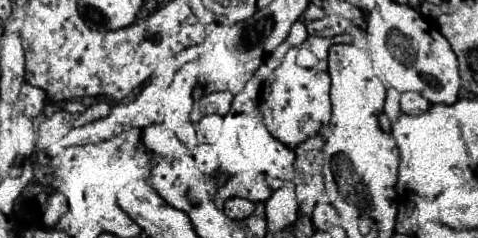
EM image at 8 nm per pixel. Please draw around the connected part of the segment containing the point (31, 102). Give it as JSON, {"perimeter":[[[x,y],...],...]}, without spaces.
{"perimeter":[[[30,83],[22,85],[22,91],[20,91],[20,109],[22,109],[22,113],[26,113],[28,117],[36,117],[38,113],[42,113],[44,101],[46,101],[46,95],[44,95],[42,89],[38,89]]]}

